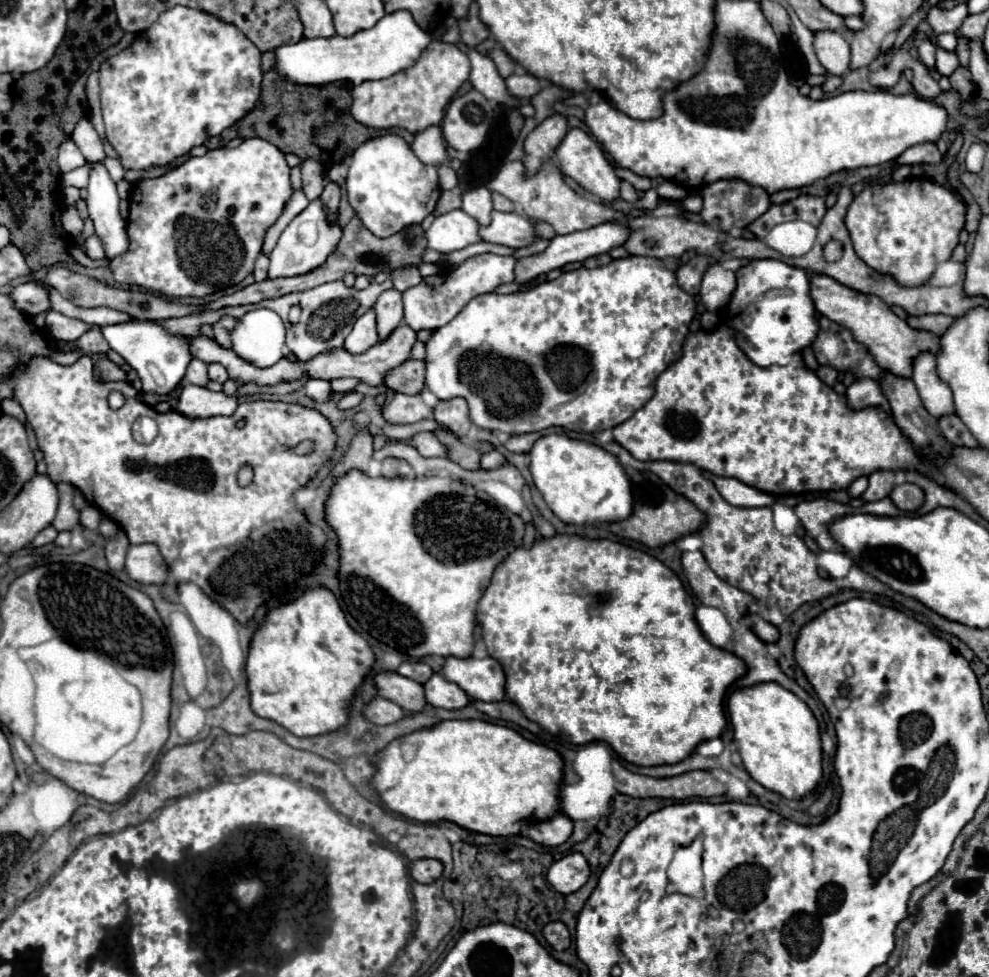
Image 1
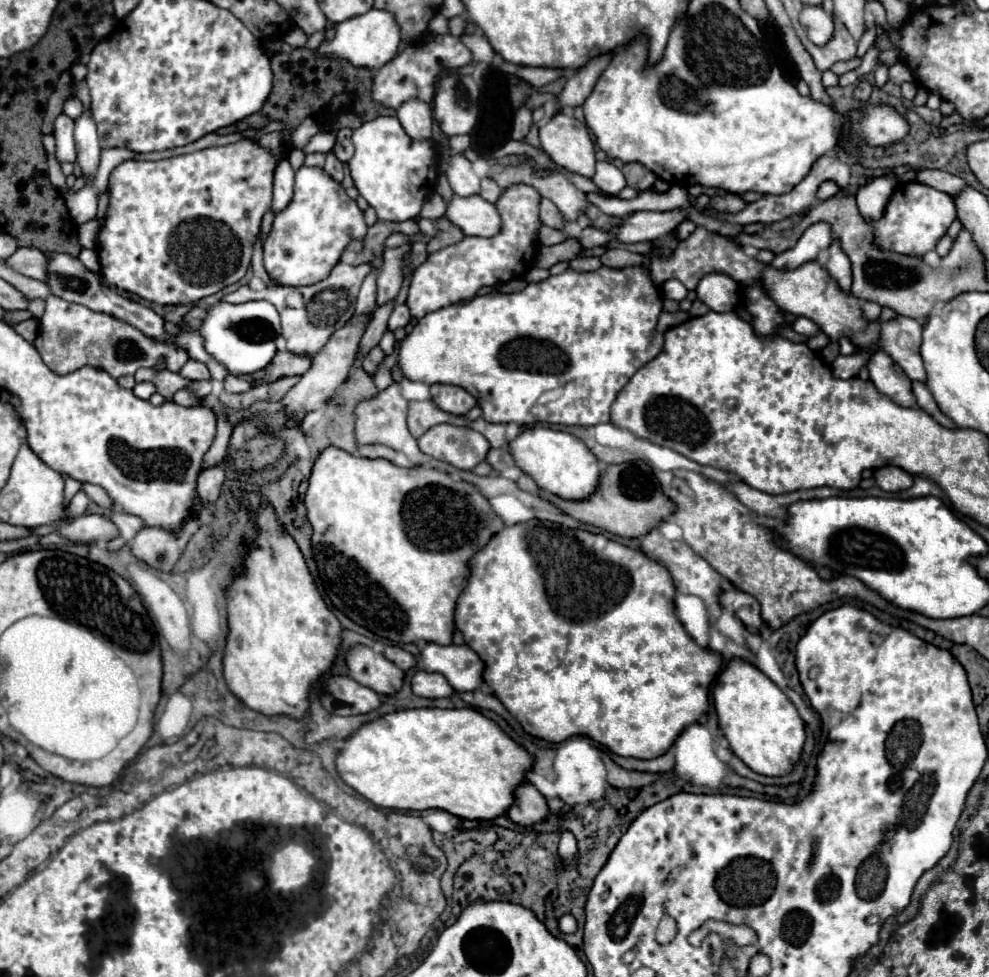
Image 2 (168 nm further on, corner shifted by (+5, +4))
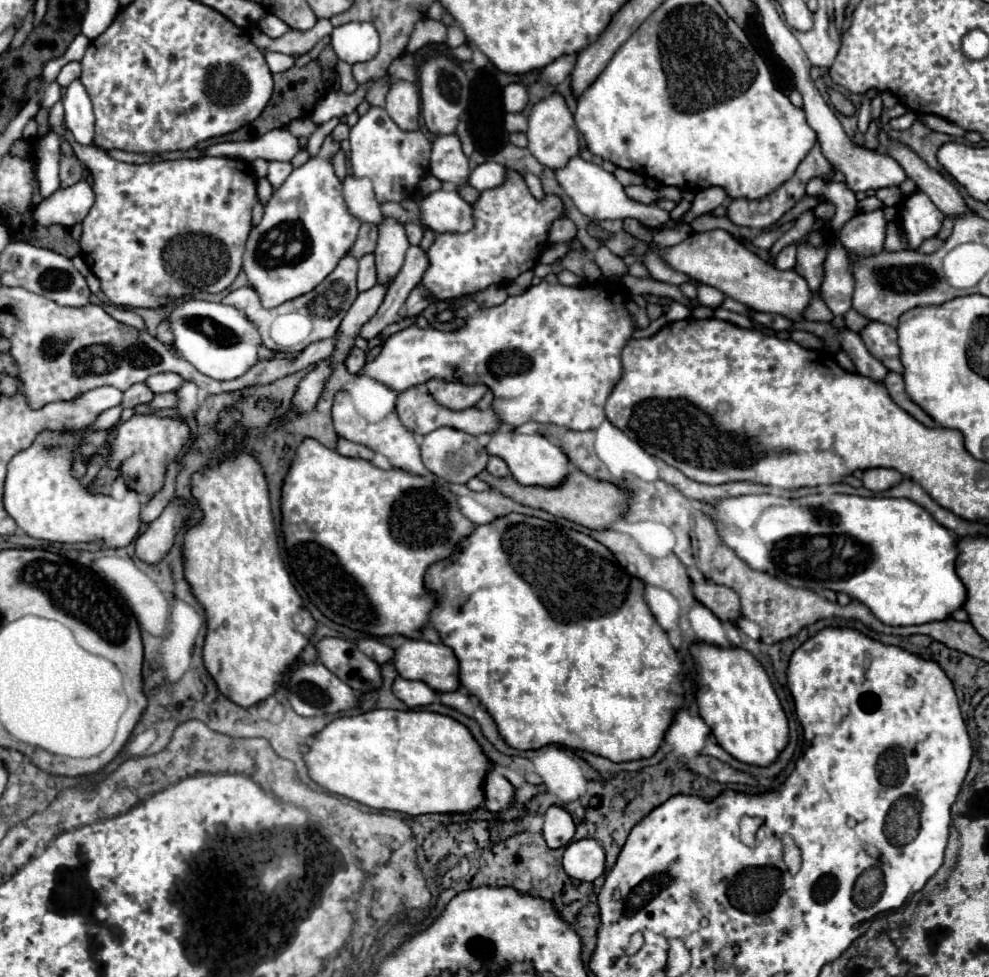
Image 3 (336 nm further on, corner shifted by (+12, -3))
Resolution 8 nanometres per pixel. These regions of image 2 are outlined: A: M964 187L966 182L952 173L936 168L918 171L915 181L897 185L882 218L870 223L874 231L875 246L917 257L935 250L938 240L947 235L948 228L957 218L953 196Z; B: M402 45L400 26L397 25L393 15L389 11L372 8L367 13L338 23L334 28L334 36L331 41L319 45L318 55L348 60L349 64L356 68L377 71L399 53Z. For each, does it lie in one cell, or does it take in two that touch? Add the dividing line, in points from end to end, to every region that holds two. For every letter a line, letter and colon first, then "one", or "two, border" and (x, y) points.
A: two, border (915, 181), (929, 184), (952, 196)
B: one

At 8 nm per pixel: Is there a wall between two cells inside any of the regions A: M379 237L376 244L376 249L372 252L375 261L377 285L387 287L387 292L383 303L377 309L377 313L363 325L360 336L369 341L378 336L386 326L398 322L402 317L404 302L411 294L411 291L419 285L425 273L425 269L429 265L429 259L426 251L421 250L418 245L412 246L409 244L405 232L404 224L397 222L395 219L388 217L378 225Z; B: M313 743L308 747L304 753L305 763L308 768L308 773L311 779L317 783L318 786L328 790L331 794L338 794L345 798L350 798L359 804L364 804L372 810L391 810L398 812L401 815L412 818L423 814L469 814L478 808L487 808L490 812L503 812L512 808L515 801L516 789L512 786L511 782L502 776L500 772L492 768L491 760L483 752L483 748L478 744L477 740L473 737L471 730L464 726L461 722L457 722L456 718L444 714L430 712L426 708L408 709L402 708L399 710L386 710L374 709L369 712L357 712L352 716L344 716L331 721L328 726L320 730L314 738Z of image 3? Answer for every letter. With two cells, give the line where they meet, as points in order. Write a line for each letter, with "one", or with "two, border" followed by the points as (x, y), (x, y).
A: two, border (410, 245), (406, 250), (400, 269), (387, 287)
B: two, border (492, 769), (485, 775), (484, 806)

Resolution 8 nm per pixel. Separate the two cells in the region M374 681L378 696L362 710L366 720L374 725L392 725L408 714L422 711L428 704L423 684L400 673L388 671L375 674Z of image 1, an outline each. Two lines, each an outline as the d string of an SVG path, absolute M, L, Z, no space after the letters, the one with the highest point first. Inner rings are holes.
M388 671L375 674L374 681L378 696L393 701L408 714L418 713L428 704L423 684L403 677L400 673Z
M381 696L374 697L374 699L364 707L362 712L366 720L379 726L392 725L392 723L408 717L408 713L399 707L399 705Z

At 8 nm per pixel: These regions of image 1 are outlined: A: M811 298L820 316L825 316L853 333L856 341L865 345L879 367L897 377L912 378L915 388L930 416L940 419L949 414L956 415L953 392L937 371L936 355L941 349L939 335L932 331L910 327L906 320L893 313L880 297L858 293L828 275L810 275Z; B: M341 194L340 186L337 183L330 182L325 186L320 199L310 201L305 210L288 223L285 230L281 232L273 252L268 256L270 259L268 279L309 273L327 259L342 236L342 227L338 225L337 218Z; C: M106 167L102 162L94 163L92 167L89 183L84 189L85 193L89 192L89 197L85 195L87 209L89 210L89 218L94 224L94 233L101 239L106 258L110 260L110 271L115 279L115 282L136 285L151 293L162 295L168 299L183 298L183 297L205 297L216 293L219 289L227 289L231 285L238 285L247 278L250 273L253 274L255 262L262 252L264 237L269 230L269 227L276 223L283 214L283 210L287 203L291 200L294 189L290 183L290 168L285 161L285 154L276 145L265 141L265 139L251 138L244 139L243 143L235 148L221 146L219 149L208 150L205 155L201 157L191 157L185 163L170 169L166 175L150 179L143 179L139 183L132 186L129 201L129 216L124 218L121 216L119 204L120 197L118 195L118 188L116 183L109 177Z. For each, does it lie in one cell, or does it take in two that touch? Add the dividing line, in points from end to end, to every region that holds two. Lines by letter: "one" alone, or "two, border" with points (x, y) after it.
A: two, border (935, 356), (928, 351), (921, 352), (912, 361), (912, 377)
B: two, border (320, 199), (325, 219), (329, 223), (337, 224)
C: two, border (127, 219), (126, 233), (128, 235), (129, 247), (125, 252), (110, 260)

